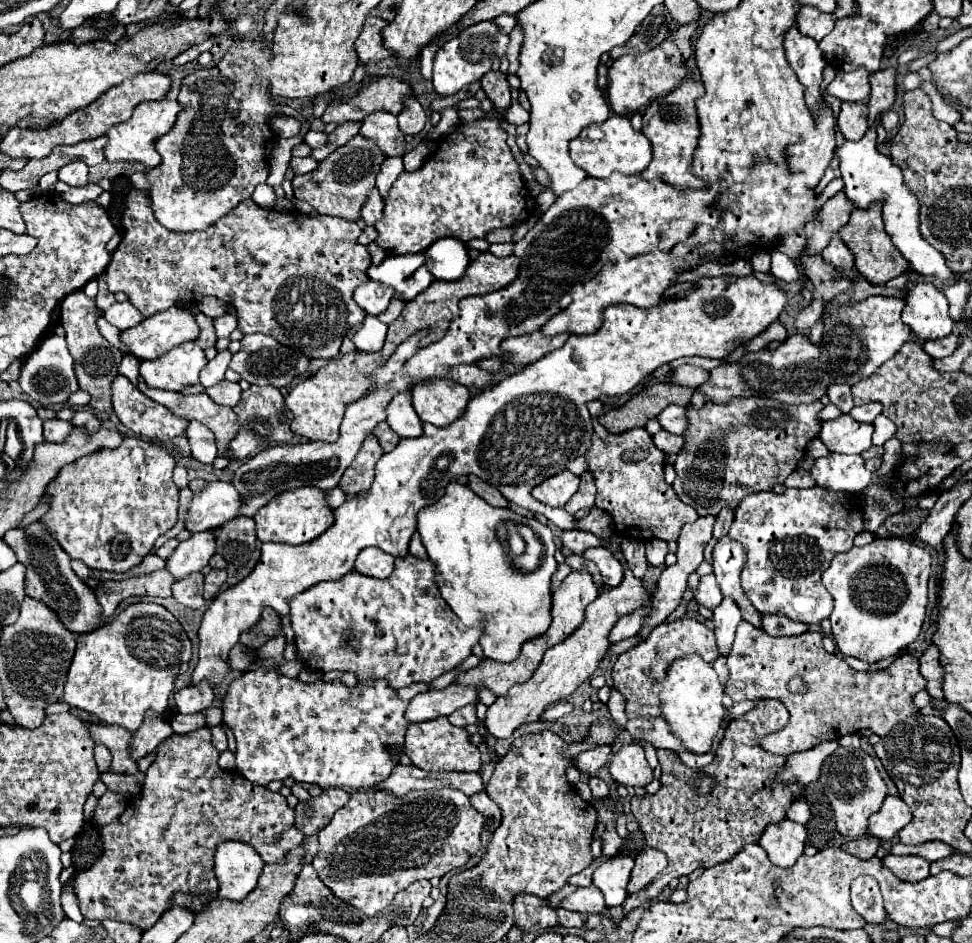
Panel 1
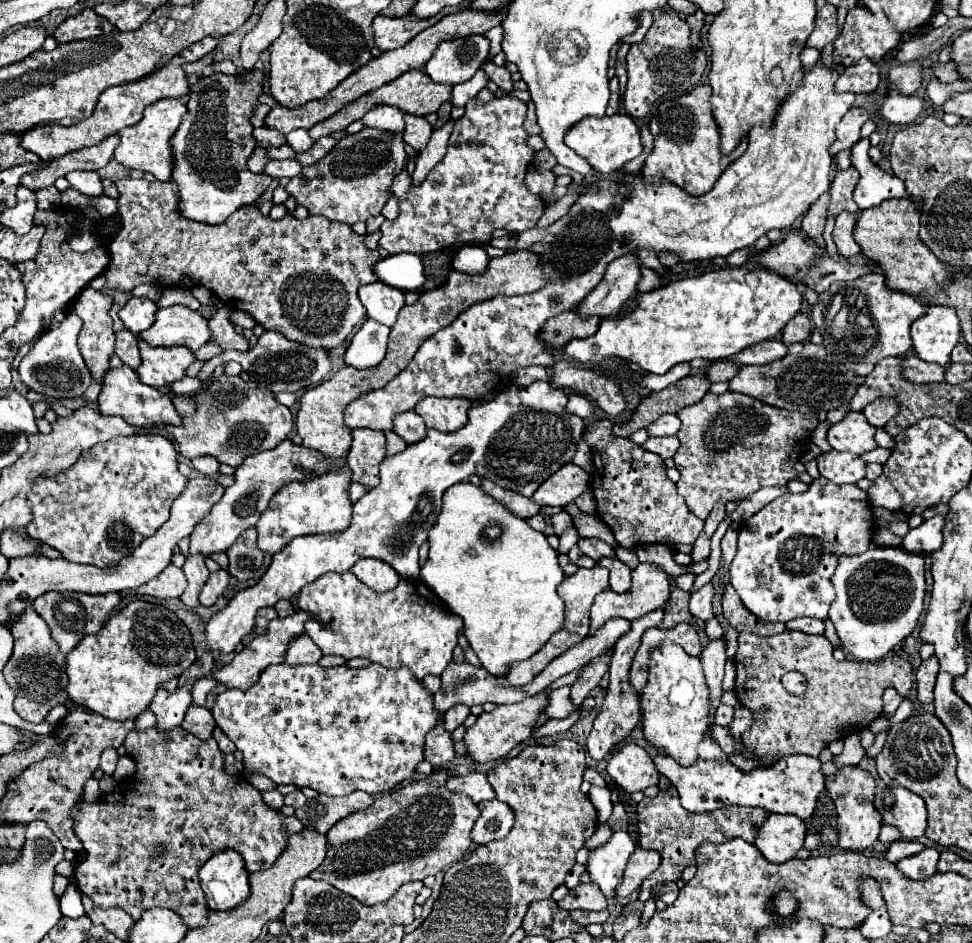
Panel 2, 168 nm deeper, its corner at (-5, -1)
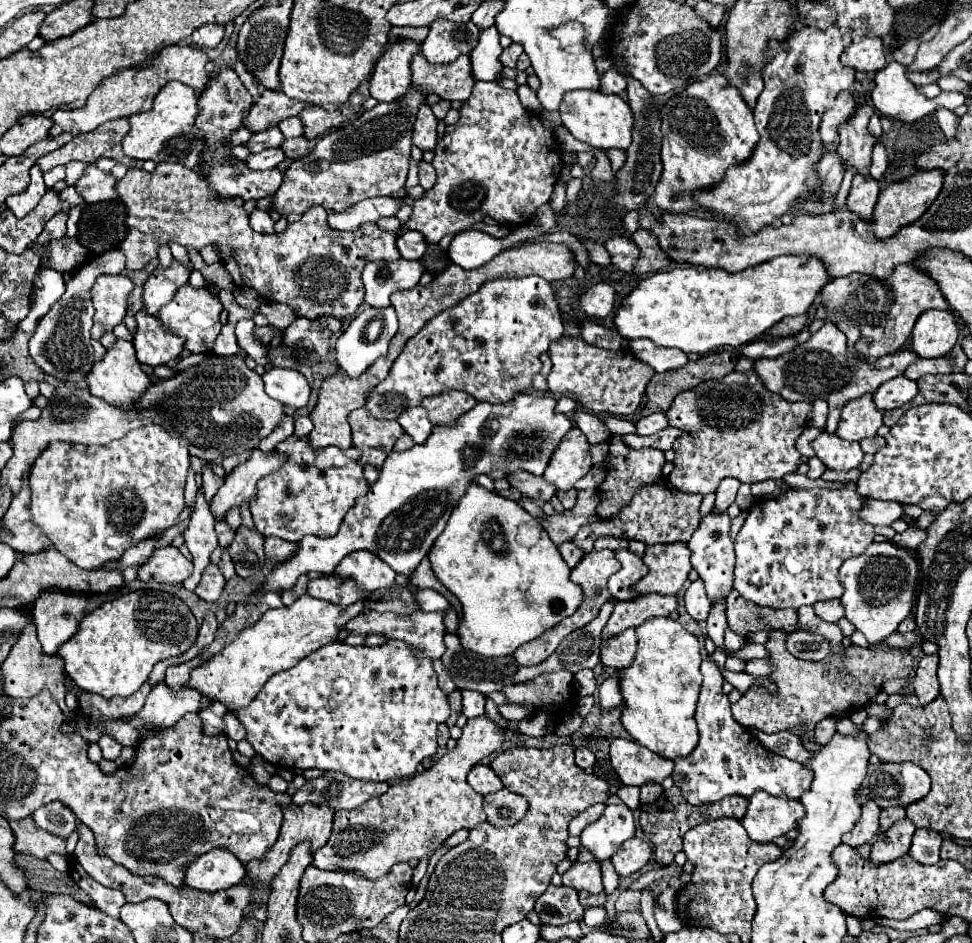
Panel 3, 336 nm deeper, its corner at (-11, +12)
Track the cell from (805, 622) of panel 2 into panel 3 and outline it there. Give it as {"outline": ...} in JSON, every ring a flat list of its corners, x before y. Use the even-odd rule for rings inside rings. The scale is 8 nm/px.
{"outline":[[831,599,831,601,815,603,813,609,815,609,815,613,817,613,823,621,829,621,829,623,835,623,835,621,839,621,839,619,845,615,845,611,843,611,839,599]]}

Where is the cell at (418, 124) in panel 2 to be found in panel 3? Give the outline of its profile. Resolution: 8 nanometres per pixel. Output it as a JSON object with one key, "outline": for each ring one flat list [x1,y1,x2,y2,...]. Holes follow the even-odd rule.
{"outline":[[423,103,417,113,417,121,413,125,413,145,421,151,433,151,437,143,437,119,431,113,429,105]]}

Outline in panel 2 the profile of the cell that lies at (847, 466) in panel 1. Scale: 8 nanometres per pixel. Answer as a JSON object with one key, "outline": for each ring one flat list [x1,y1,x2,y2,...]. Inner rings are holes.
{"outline":[[831,450,817,458,819,474,835,484,855,484,865,478,865,462,857,454]]}

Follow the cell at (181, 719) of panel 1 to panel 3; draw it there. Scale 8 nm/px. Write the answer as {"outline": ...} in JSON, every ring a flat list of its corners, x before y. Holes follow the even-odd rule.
{"outline":[[211,703,211,707,199,711,199,717,203,721,203,733,205,735,221,735,225,713,227,713,227,709,221,703]]}

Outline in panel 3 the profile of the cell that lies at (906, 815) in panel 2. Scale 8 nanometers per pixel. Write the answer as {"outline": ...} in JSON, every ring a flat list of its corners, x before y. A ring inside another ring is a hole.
{"outline":[[881,763,869,777,869,795,881,807,909,807,929,793,929,775,913,763]]}

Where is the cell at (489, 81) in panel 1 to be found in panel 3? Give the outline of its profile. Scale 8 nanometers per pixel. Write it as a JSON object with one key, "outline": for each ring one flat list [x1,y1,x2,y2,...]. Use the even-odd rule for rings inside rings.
{"outline":[[511,43,507,49,503,49,503,53,501,53,501,63,503,63,505,67,515,67,515,63,517,63,517,59,519,59,521,53,523,53,523,47,521,47,519,43]]}

